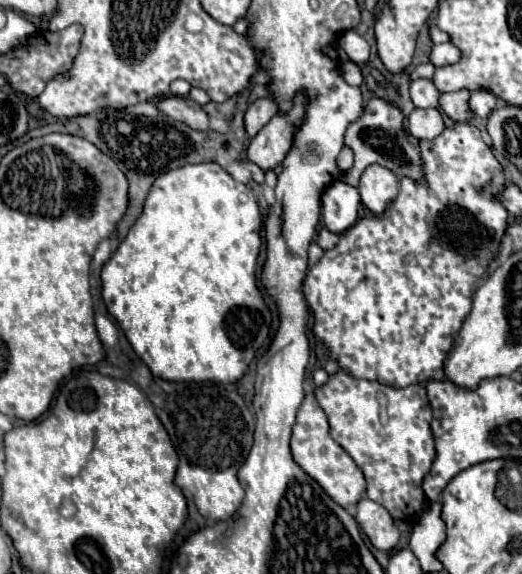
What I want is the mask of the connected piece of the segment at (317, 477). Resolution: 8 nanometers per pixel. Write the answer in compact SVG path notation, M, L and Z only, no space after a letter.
M306 395L306 399L300 405L296 423L294 423L294 435L290 439L290 449L294 461L344 509L348 505L356 505L364 491L366 491L366 481L362 469L354 463L354 459L330 437L330 427L328 427L328 417L324 409L318 405L314 395Z

